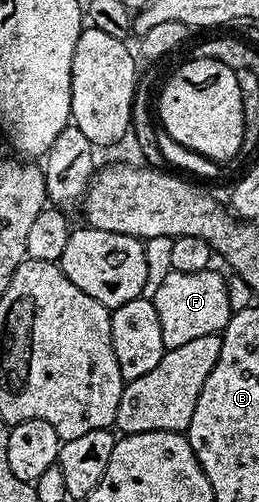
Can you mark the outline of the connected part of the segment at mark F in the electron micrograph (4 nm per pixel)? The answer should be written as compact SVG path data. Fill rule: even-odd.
M211 267L202 269L198 273L168 270L168 274L160 281L155 293L153 292L151 298L154 306L157 307L158 319L161 321L162 343L166 350L181 347L182 344L189 343L198 336L220 334L228 325L233 312L233 304L231 305L229 291L222 275L213 270L214 268Z

